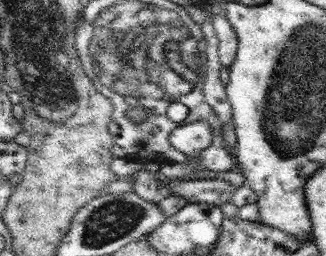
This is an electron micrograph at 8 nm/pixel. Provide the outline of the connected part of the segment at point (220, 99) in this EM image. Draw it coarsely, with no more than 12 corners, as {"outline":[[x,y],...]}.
{"outline":[[212,21],[199,25],[205,38],[202,92],[227,125],[232,107],[220,78],[218,37]]}

